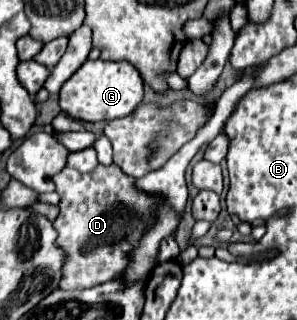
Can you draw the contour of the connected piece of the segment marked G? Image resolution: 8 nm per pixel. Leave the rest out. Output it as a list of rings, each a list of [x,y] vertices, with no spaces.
[[[86,61],[60,89],[60,109],[78,121],[110,121],[136,109],[144,97],[144,81],[126,61]]]

